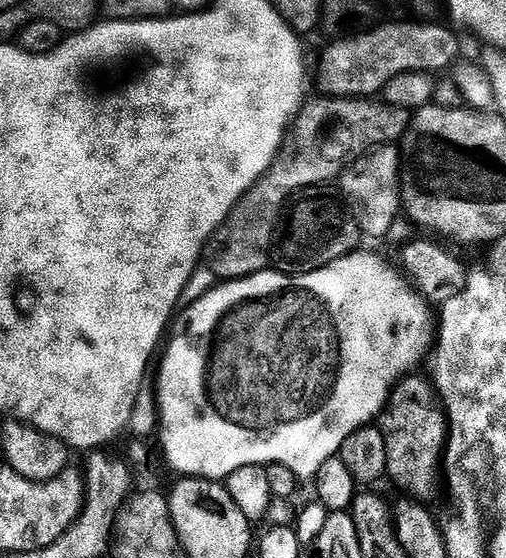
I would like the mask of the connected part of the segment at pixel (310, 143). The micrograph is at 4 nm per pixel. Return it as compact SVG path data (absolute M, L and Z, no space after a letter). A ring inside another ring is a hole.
M320 97L320 102L308 101L304 105L303 109L299 111L293 125L290 127L289 133L284 137L283 146L279 150L279 154L273 160L273 164L269 169L260 176L257 181L251 185L251 187L243 193L243 198L236 204L233 209L231 209L231 214L226 218L222 224L219 225L219 229L216 230L215 235L212 236L209 241L207 241L205 247L205 266L208 266L213 273L219 277L219 280L234 280L236 278L248 278L254 274L260 274L262 270L268 269L271 266L271 241L273 240L273 232L275 231L275 226L279 222L279 215L283 213L283 207L299 193L300 190L310 190L312 188L323 188L326 182L331 182L340 177L343 171L351 165L352 162L358 160L358 158L363 157L364 154L380 147L380 146L390 146L392 144L398 143L402 139L403 135L408 133L409 127L412 125L413 118L406 109L401 107L388 105L386 101L383 100L372 100L370 97Z

